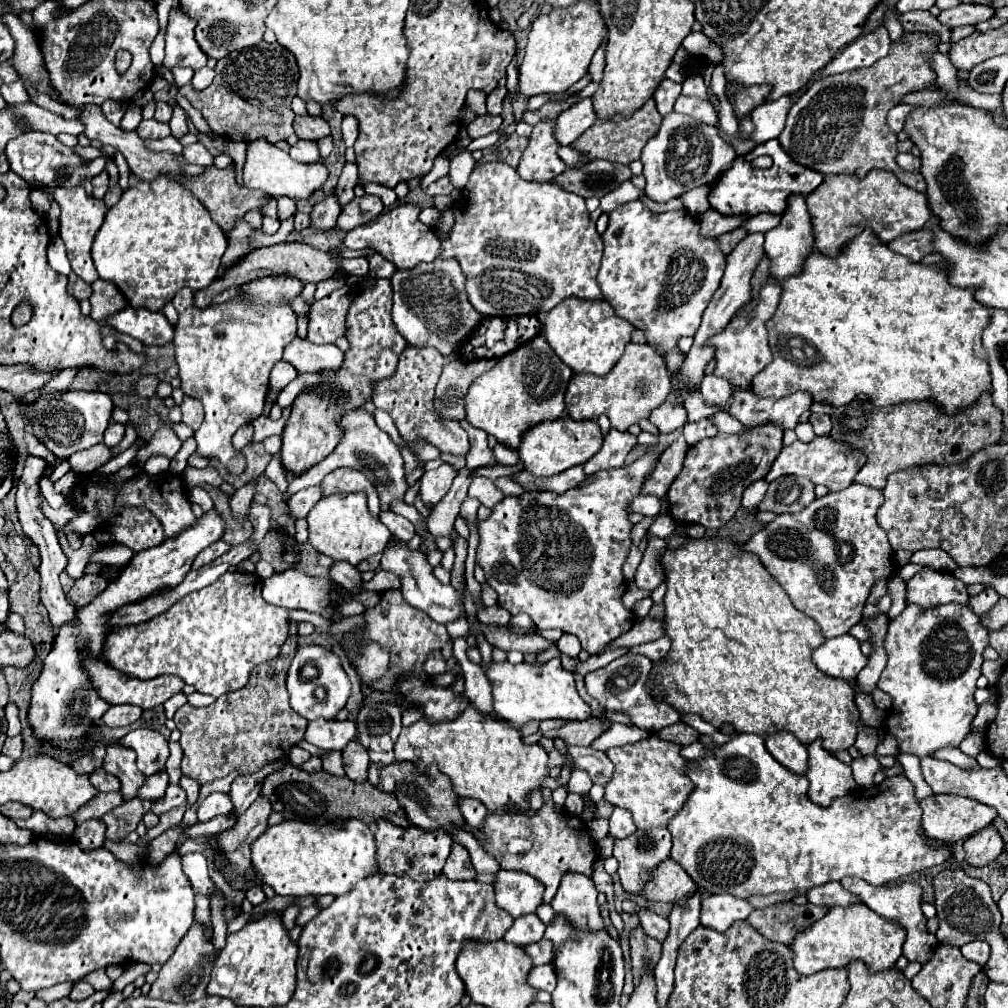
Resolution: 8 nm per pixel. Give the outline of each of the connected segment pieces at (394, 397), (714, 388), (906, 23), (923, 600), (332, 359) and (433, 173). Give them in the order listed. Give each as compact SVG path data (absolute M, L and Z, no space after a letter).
M406 347L404 353L400 355L396 375L380 381L374 387L372 403L392 417L392 421L394 421L398 433L404 437L404 441L416 441L416 439L424 437L426 441L434 443L442 453L450 453L450 455L464 459L470 449L466 431L462 429L462 425L458 421L446 421L434 409L434 387L438 383L442 367L444 367L444 357L436 349Z
M706 375L702 379L700 393L708 405L726 405L730 401L730 383L716 375Z
M908 11L900 13L900 23L904 31L926 31L926 33L938 33L942 37L942 43L950 41L950 29L936 21L930 11Z
M922 567L908 581L908 603L918 603L928 609L940 603L966 603L966 585L952 573L936 571L932 567Z
M296 337L284 349L284 361L292 363L298 373L318 373L322 369L338 369L342 351L336 345L314 345L308 339Z
M441 154L438 155L434 161L431 171L422 178L421 188L426 189L431 183L437 181L439 178L448 175L450 170L450 162Z

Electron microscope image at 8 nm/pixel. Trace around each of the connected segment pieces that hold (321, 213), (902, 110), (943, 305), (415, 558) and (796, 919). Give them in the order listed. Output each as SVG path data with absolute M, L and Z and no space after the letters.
M332 191L330 195L326 195L322 201L318 201L318 203L312 207L310 227L312 227L312 229L318 229L318 231L334 229L340 213L342 213L342 205L340 205L340 201L338 201L338 197L336 197L336 191Z
M896 105L888 111L888 127L898 135L902 131L902 125L904 125L904 119L906 115L912 111L910 105Z
M864 229L858 237L852 237L844 245L844 249L840 249L838 257L826 257L824 253L812 251L804 261L802 273L782 279L780 287L782 287L782 295L780 295L778 309L776 309L774 317L770 319L770 323L766 325L774 361L770 365L766 365L766 369L762 369L758 375L754 375L754 381L752 381L750 389L756 397L786 397L794 391L808 391L814 397L814 401L826 401L832 407L846 405L860 393L868 395L876 407L898 405L898 403L904 403L904 401L916 401L916 399L926 399L928 397L928 399L936 401L938 405L942 405L946 409L946 413L956 413L958 407L972 405L982 391L990 389L988 357L986 357L986 351L982 349L982 331L988 323L988 311L986 311L984 305L980 305L974 299L974 291L950 285L948 279L946 279L946 271L942 271L936 265L924 267L920 263L912 263L904 255L898 255L898 253L890 251L886 247L886 243L878 241L878 237L874 237L874 233L870 233L868 229Z
M396 539L396 541L392 541L392 543L384 549L380 567L382 567L384 571L396 573L398 579L402 581L402 585L400 585L402 597L404 597L410 605L414 605L416 609L422 609L424 613L428 613L434 621L438 621L438 623L448 623L448 621L454 621L456 617L460 617L460 605L458 605L458 599L456 599L454 587L442 585L442 583L434 577L434 573L432 573L434 569L432 569L432 565L428 563L428 557L426 557L424 551L420 551L420 549L410 551L406 541Z
M784 901L766 909L756 909L746 921L766 939L790 945L798 931L824 917L826 911L828 907L818 907L812 903L800 907L792 901Z

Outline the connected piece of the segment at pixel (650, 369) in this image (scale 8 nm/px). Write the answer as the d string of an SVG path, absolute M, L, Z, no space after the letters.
M628 343L624 355L620 357L620 361L604 377L598 377L598 375L572 375L572 379L568 383L568 389L566 389L566 399L564 401L566 401L566 413L576 421L596 419L598 415L608 415L612 427L616 427L620 431L626 431L630 425L638 423L640 419L646 419L652 409L662 405L666 401L668 391L670 391L670 375L668 375L664 357L654 347L650 347L646 343L642 343L642 345Z

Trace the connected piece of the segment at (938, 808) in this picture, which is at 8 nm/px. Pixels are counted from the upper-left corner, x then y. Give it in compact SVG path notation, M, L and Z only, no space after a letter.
M946 793L930 795L930 797L922 799L918 805L922 809L922 827L924 827L926 835L930 835L938 841L950 841L950 843L964 841L972 833L990 825L996 817L996 809L982 805L980 801L970 801L968 797L954 797L954 795L946 795Z

